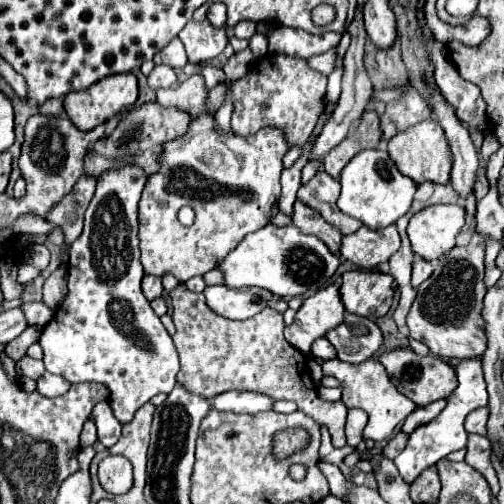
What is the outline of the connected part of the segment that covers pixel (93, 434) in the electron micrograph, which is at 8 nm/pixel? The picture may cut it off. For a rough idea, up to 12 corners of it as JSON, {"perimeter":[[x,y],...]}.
{"perimeter":[[85,421],[81,431],[81,445],[93,445],[97,441],[95,423]]}

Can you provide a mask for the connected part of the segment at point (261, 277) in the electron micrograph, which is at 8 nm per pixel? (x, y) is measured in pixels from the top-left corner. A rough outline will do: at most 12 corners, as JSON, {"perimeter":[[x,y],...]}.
{"perimeter":[[295,225],[249,233],[217,269],[277,297],[321,289],[341,265]]}

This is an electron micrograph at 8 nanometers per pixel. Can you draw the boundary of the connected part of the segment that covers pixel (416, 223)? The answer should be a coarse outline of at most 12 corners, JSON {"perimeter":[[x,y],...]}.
{"perimeter":[[463,205],[415,213],[407,235],[415,255],[439,259],[465,225]]}

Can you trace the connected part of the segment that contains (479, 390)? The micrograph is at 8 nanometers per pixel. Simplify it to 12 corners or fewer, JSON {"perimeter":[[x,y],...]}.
{"perimeter":[[481,359],[455,365],[447,407],[395,457],[405,483],[467,447],[465,417],[487,407]]}

